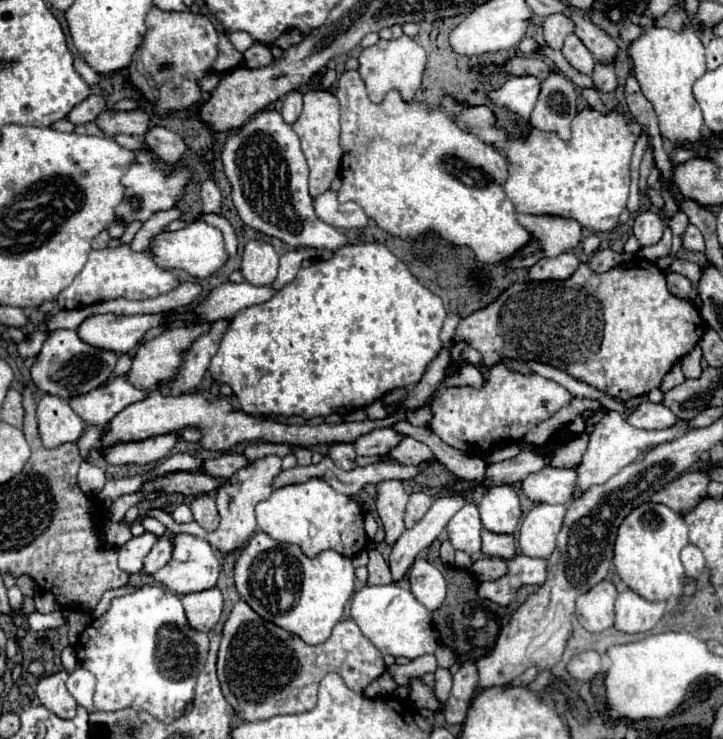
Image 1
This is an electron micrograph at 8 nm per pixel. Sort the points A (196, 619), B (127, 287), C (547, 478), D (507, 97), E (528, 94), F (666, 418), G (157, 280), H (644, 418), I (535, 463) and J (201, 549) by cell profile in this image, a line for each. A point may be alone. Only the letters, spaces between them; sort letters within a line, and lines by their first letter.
A
B G
C
D E
F H
I
J

